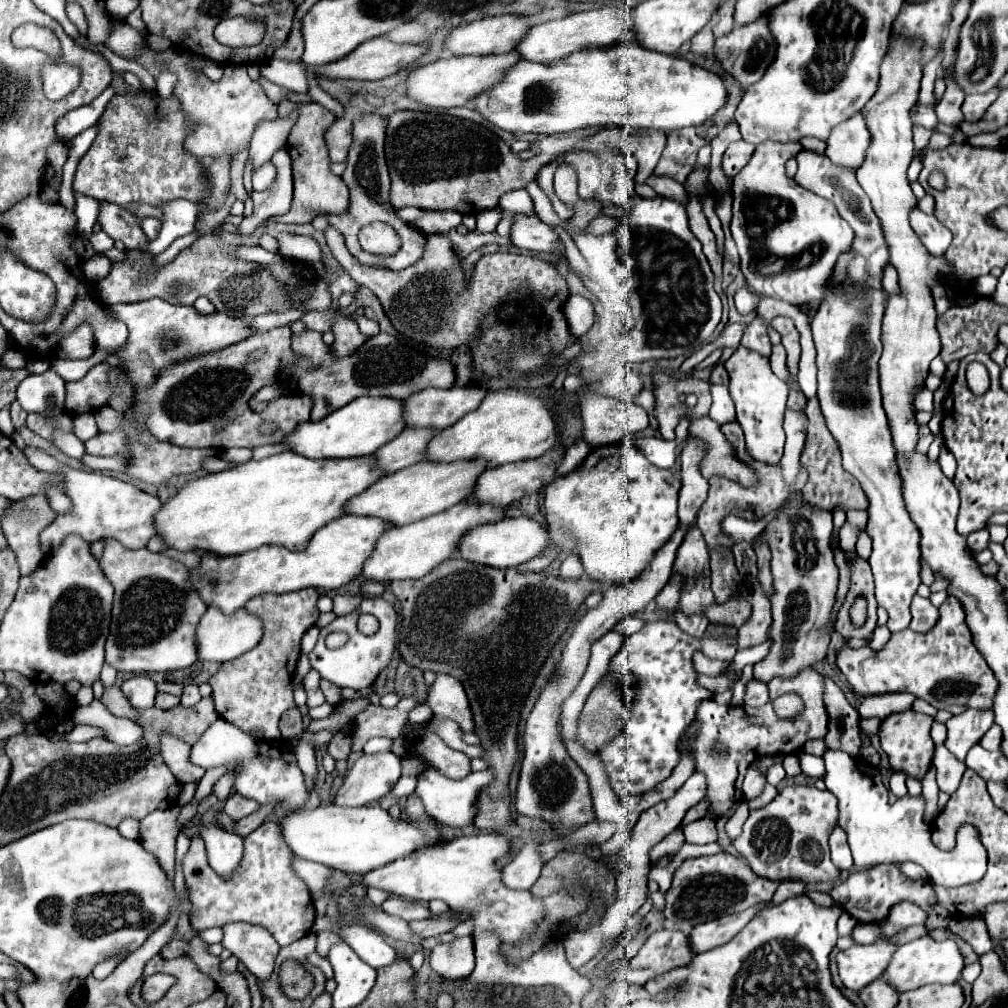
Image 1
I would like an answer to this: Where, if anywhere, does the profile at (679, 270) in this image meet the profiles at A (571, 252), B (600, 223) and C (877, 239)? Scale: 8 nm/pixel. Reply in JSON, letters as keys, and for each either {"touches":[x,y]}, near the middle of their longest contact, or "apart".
{"A":{"touches":[578,249]},"B":{"touches":[605,231]},"C":"apart"}

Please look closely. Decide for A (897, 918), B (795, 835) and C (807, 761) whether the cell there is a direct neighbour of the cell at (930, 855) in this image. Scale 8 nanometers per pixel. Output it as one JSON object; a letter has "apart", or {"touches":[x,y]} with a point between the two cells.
{"A":"apart","B":{"touches":[836,805]},"C":{"touches":[824,766]}}

